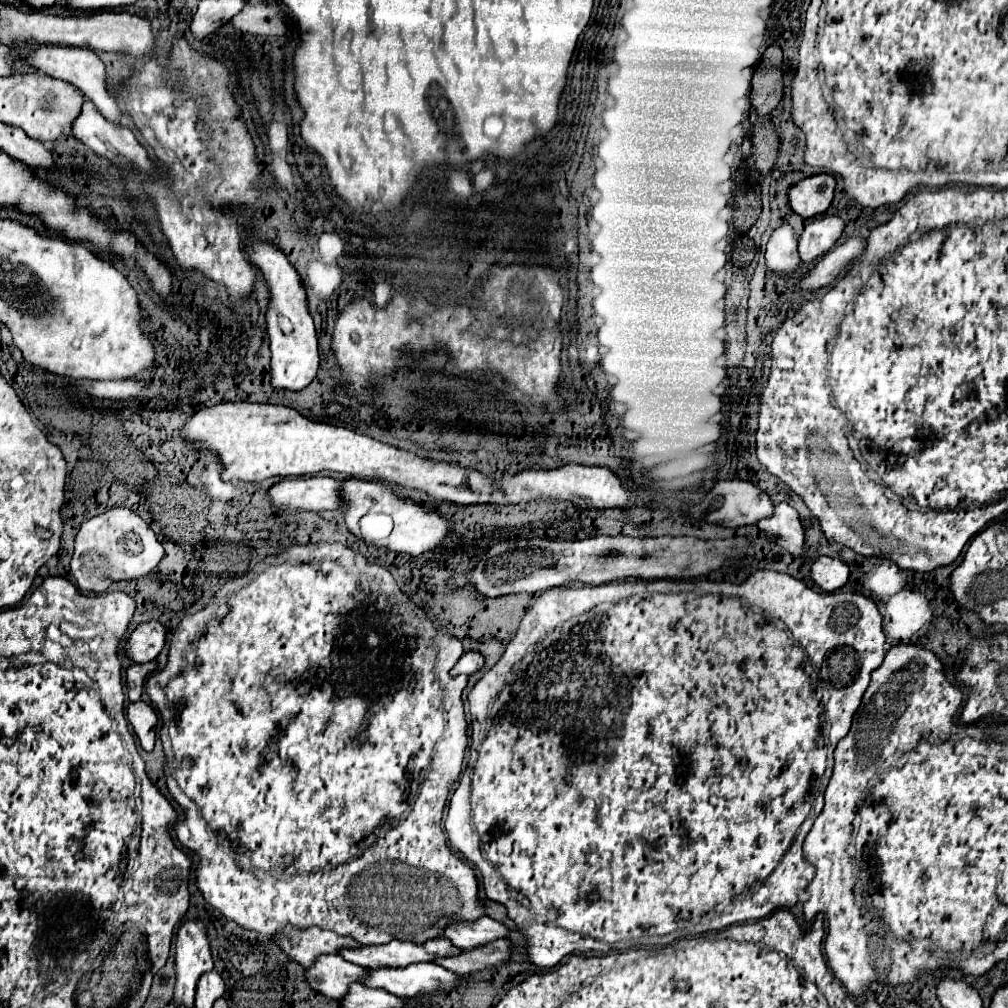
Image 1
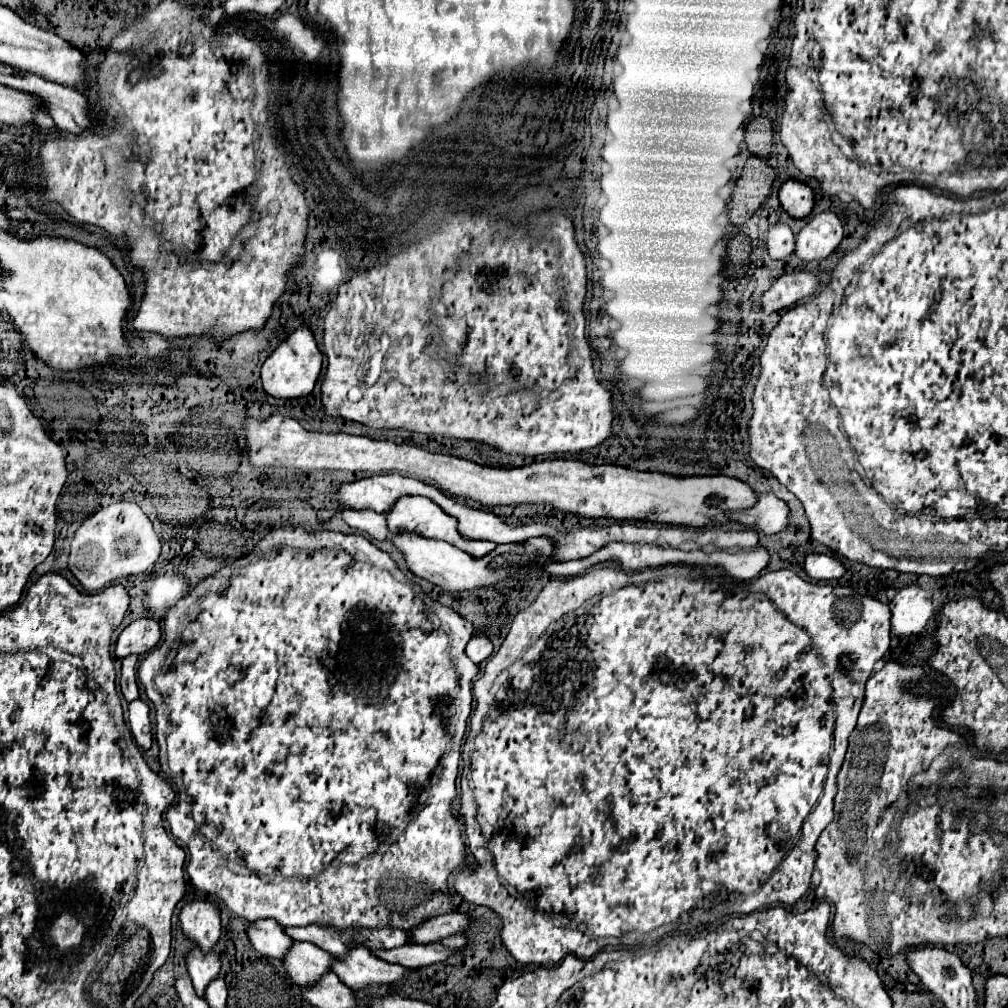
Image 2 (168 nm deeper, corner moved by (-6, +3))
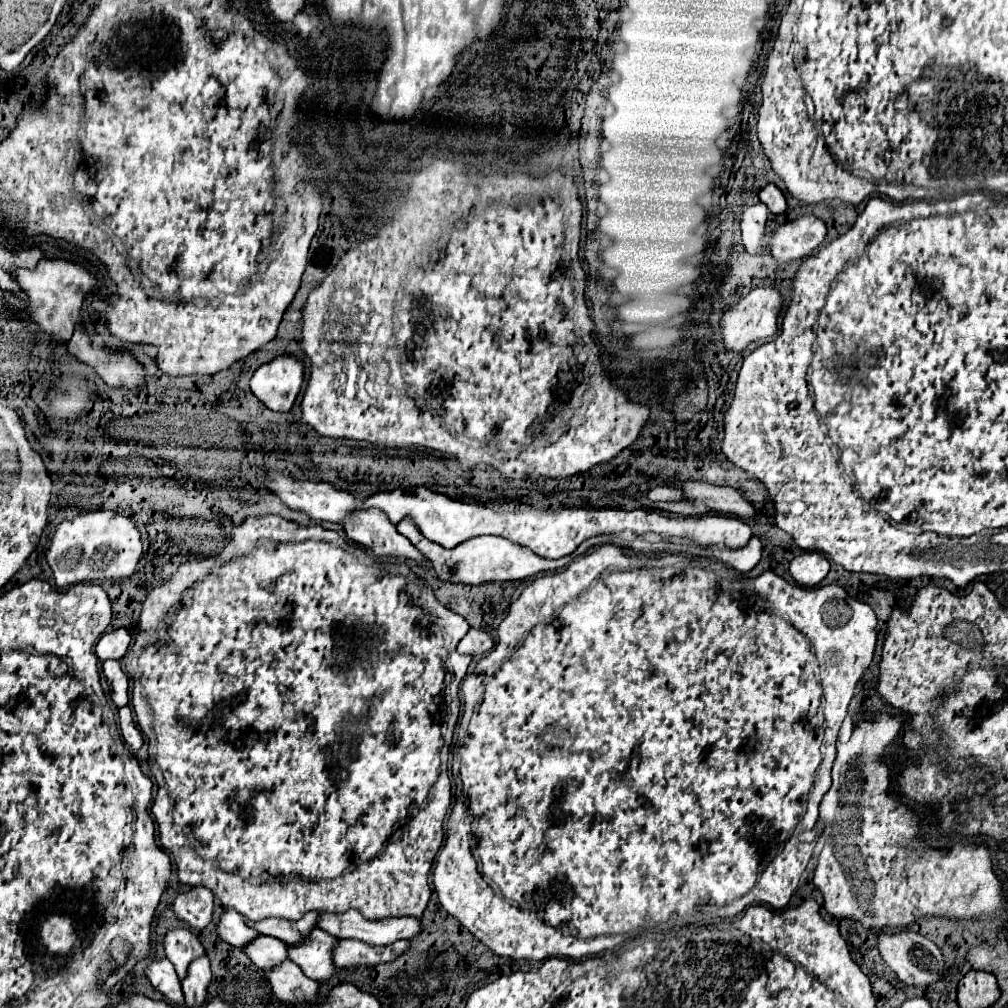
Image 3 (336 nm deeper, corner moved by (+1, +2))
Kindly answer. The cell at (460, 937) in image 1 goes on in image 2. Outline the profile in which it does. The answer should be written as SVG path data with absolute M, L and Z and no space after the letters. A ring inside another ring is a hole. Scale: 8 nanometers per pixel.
M449 912L449 914L443 914L443 916L433 916L427 922L413 928L409 932L409 940L417 942L417 944L429 944L429 942L441 940L441 938L447 938L451 934L463 932L467 926L469 926L467 914Z

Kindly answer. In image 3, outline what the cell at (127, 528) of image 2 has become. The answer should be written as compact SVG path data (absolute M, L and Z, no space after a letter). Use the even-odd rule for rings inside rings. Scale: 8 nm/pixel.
M98 509L82 513L72 521L62 521L52 537L52 545L46 557L52 567L56 585L60 589L68 589L76 583L130 577L136 571L142 555L142 537L134 519L118 511Z

